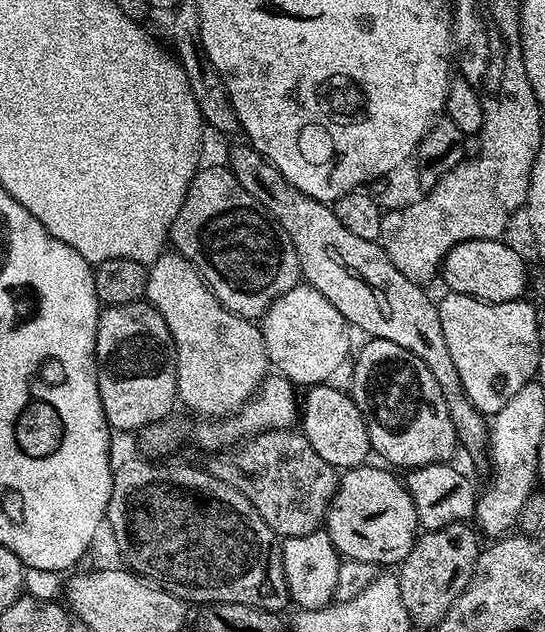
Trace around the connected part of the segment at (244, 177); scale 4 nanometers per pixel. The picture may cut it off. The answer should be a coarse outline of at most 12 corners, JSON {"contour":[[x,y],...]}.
{"contour":[[255,147],[227,169],[350,327],[431,368],[458,443],[487,446],[437,302]]}

